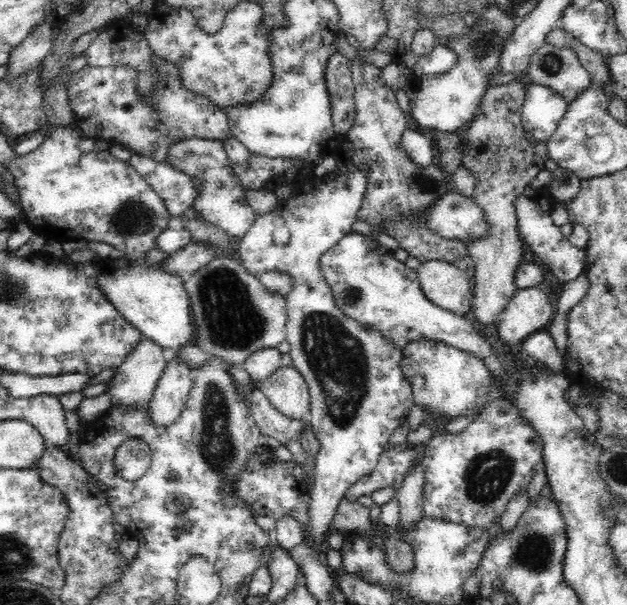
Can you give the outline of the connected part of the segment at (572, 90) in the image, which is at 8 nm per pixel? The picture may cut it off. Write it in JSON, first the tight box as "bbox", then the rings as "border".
{"bbox":[524,44,592,103],"border":[[[544,44],[530,59],[524,76],[531,84],[548,85],[565,96],[568,103],[579,102],[578,93],[592,85],[590,74],[579,63],[578,54],[571,48]]]}

